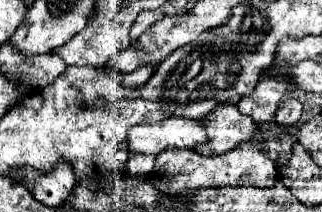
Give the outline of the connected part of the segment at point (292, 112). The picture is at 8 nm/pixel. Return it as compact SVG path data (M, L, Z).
M291 98L287 104L283 104L279 110L277 110L277 114L275 114L275 122L279 124L279 126L295 126L297 122L299 122L299 118L301 118L301 104L299 104L299 100L295 100L295 98Z

